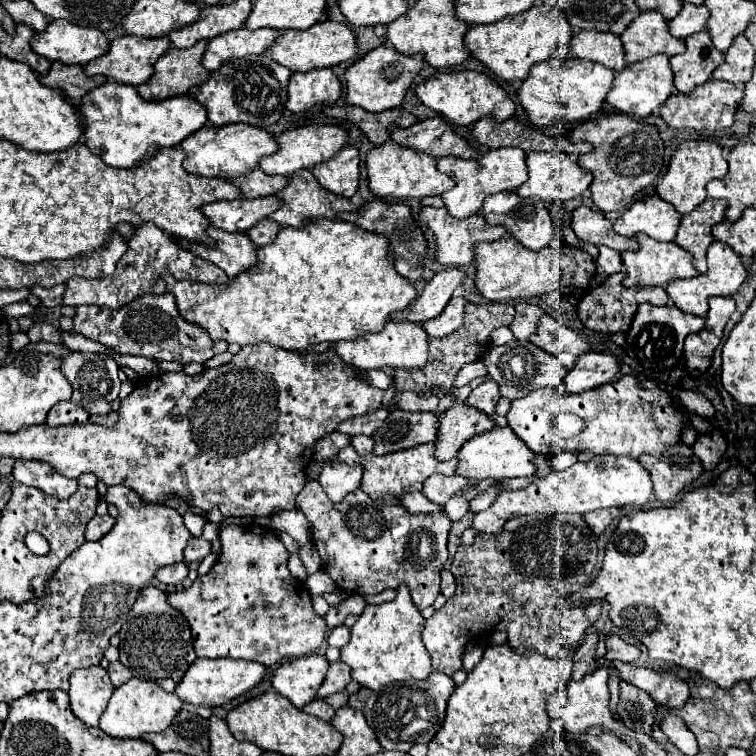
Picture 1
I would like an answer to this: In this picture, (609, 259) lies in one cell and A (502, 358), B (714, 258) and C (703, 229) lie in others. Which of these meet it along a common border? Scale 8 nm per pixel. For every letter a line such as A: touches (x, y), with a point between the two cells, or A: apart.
A: apart
B: apart
C: apart

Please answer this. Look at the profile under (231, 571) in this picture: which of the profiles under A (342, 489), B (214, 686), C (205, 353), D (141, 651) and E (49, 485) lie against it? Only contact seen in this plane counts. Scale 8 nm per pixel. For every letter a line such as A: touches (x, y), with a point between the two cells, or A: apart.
A: apart
B: touches (234, 658)
C: apart
D: touches (186, 623)
E: apart

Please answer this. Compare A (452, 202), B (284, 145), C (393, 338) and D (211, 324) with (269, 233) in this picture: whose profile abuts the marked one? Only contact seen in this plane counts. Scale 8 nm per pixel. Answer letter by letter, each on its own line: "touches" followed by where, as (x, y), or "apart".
A: apart
B: apart
C: apart
D: touches (270, 242)

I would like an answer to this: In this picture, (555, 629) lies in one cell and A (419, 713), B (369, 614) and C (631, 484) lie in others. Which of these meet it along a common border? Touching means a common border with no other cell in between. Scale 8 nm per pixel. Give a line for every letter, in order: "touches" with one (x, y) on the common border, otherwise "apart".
A: touches (442, 672)
B: touches (425, 646)
C: touches (530, 514)

